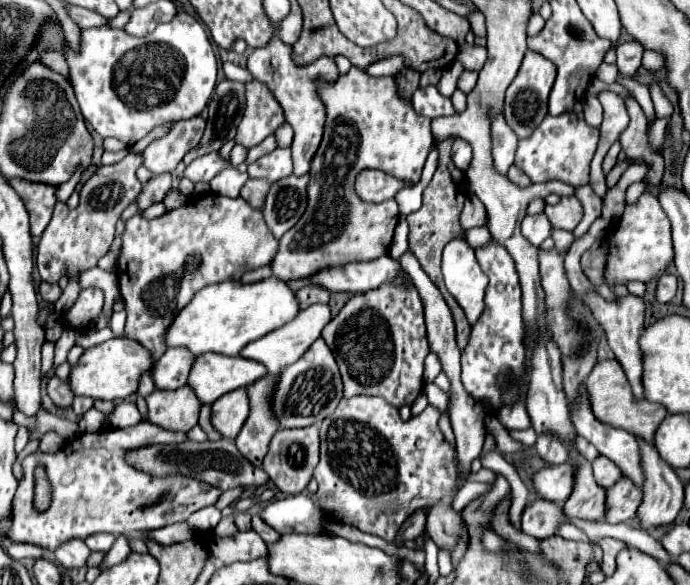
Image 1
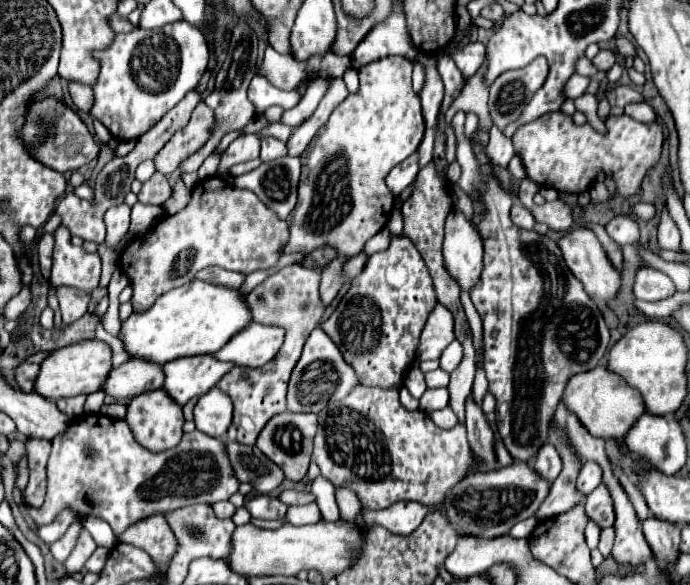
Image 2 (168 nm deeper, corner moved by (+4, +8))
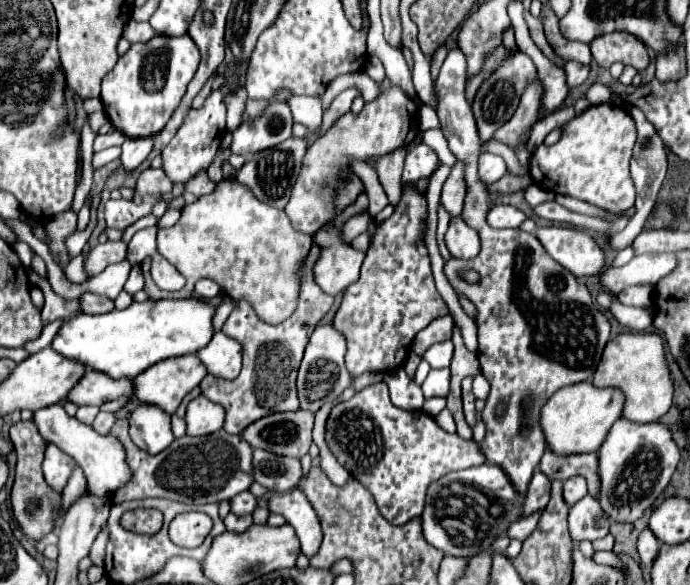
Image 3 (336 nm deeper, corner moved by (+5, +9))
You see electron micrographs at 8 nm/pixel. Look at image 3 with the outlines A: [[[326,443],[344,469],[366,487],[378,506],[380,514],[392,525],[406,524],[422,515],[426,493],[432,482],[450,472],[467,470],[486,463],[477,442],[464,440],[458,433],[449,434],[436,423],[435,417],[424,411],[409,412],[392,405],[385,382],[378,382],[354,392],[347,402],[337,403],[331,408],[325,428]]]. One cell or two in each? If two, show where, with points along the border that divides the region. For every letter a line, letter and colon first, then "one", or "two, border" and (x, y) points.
A: one

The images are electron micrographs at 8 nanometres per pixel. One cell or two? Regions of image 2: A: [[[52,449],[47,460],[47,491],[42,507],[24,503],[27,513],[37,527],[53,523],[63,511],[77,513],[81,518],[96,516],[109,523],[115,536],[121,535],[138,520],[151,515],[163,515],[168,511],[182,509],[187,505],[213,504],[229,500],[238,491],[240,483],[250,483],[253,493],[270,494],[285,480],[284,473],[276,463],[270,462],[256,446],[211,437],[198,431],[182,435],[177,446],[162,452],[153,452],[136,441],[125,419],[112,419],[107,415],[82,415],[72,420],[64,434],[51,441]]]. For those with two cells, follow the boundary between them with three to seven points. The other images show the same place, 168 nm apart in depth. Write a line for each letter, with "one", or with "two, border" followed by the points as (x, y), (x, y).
A: two, border (224, 439), (223, 443), (228, 463), (232, 473), (240, 482)

